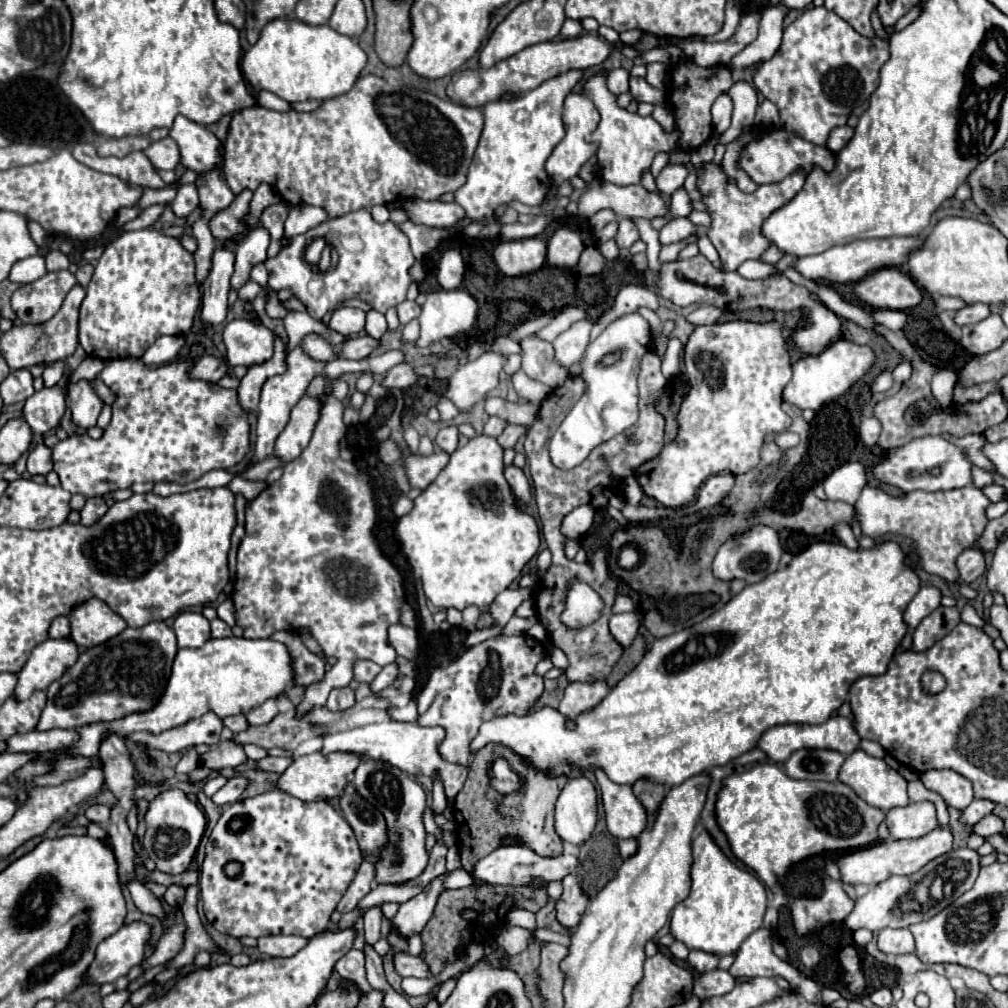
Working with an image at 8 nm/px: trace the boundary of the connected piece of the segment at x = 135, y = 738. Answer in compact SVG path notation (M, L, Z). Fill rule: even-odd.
M205 713L203 717L197 717L181 727L163 731L159 735L151 735L151 733L133 733L127 739L127 747L133 751L137 749L135 743L143 741L149 749L163 749L169 753L175 751L183 751L187 747L195 747L195 745L217 745L219 743L219 733L221 733L221 717L215 717L215 713Z

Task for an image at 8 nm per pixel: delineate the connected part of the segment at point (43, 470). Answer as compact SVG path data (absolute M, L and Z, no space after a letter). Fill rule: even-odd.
M39 443L27 457L27 471L31 475L47 475L53 469L53 459L51 459L51 449L45 443Z

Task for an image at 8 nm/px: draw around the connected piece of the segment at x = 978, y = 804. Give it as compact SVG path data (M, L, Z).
M975 799L963 813L961 813L961 817L959 817L959 821L963 823L963 825L969 825L969 827L973 827L973 825L977 825L985 815L989 815L991 811L993 811L993 803L991 801L985 801L985 799Z

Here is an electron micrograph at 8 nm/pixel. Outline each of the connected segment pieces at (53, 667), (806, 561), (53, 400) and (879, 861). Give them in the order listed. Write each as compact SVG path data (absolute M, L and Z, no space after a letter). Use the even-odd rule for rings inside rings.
M47 639L33 649L23 669L17 673L17 685L13 697L27 701L33 691L45 691L57 681L75 661L77 645L67 639Z
M825 541L813 543L809 549L795 555L793 561L785 569L771 573L761 583L747 585L739 595L731 597L731 601L725 607L711 613L701 623L687 627L683 631L677 631L673 635L655 639L653 645L647 649L645 657L641 659L641 663L631 673L627 673L607 693L607 697L597 707L575 717L573 729L567 729L567 717L563 717L555 707L543 707L543 709L531 711L527 715L513 715L511 713L511 715L495 717L495 719L483 723L479 729L479 735L471 741L469 747L473 753L477 753L479 749L483 749L489 743L505 745L511 751L515 751L517 755L521 755L529 765L533 765L535 769L543 771L549 777L565 775L567 779L573 779L573 777L581 777L585 773L585 769L589 769L589 771L601 769L601 771L605 771L605 775L613 783L621 783L621 785L633 785L639 779L647 779L651 783L677 787L693 775L699 775L699 773L703 773L711 767L717 767L717 765L727 765L731 759L755 749L759 737L775 725L783 725L783 723L815 725L815 723L827 721L843 705L843 701L847 699L847 691L855 679L865 677L865 675L883 675L885 673L897 645L901 643L901 639L907 631L907 625L903 621L903 611L909 605L909 601L917 595L917 591L919 591L919 577L911 567L905 565L905 553L901 551L901 547L895 541L877 545L875 549L859 549L859 551L849 551L841 543L825 543Z
M61 387L41 389L31 395L23 405L23 419L33 433L45 435L51 429L57 429L65 413L65 391Z
M933 829L931 833L927 833L921 839L881 841L881 843L875 843L871 847L857 849L857 851L841 857L837 861L837 865L839 865L839 873L841 873L843 883L847 883L847 885L877 885L877 883L881 883L893 875L917 873L921 867L925 867L935 857L951 851L951 845L953 845L953 837L951 837L949 829Z

